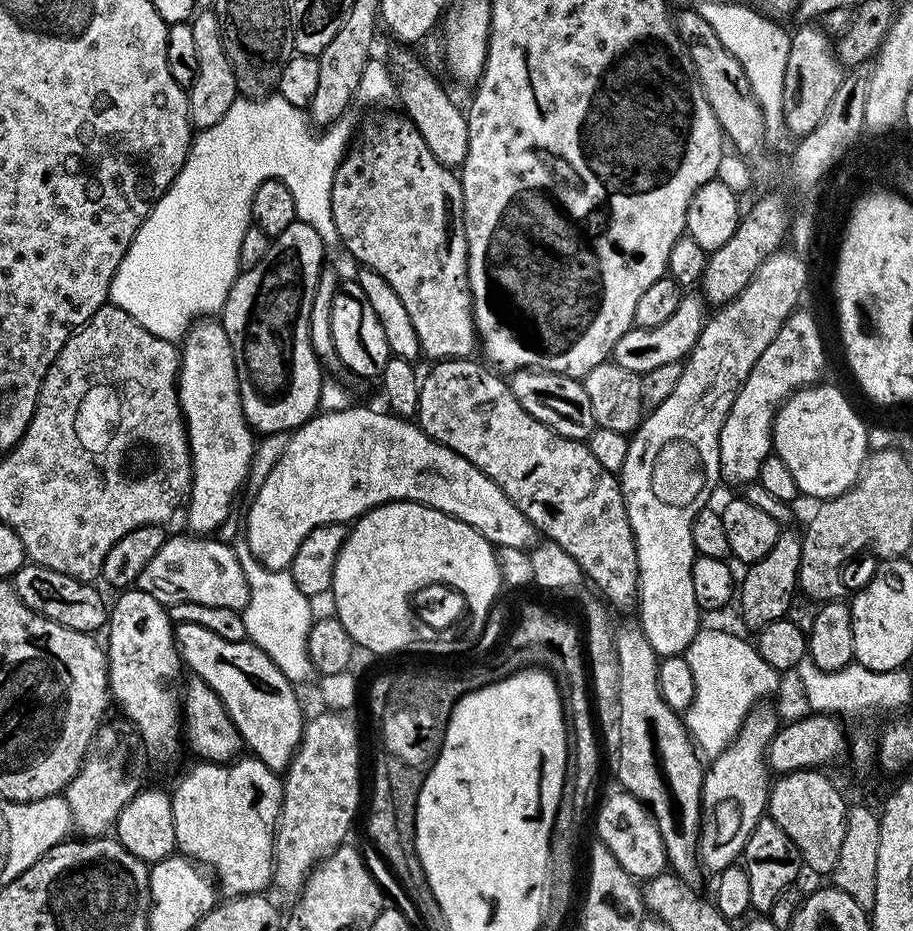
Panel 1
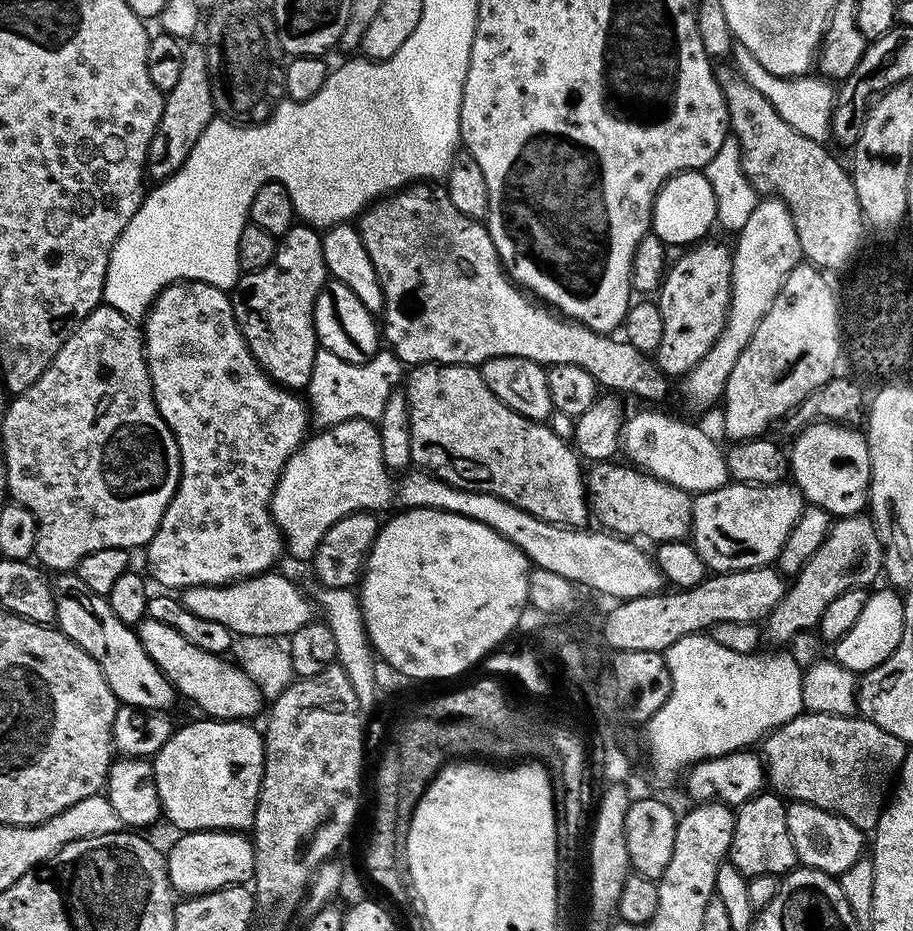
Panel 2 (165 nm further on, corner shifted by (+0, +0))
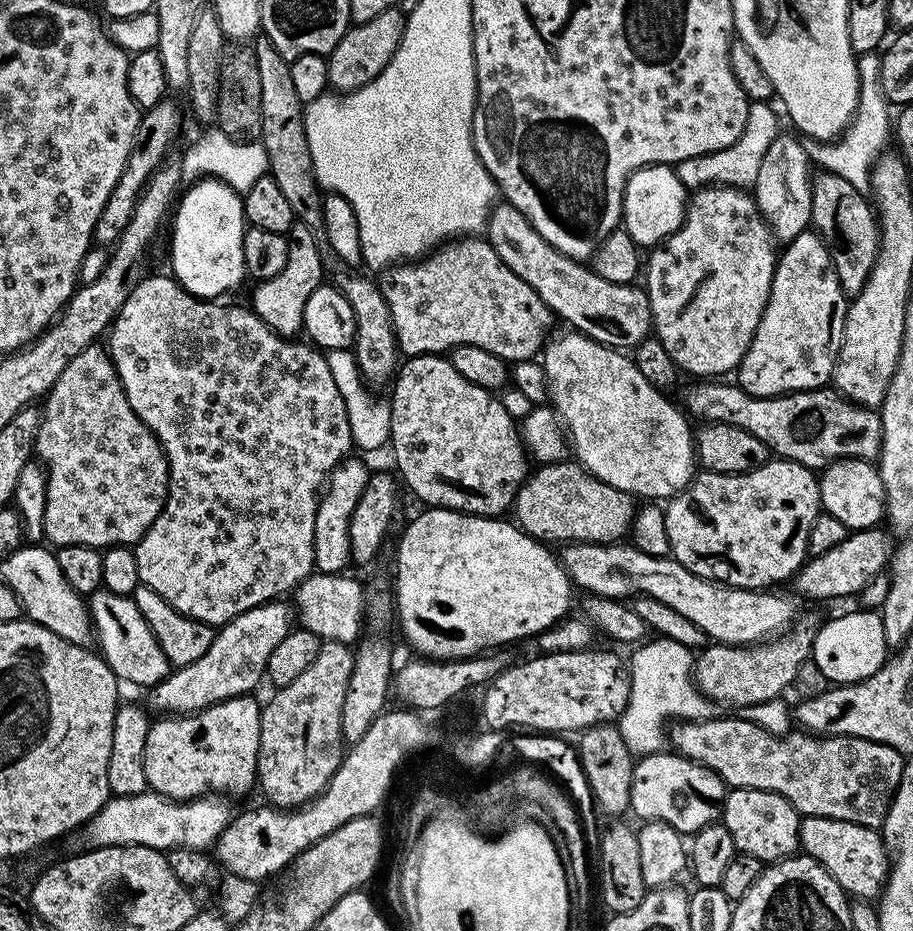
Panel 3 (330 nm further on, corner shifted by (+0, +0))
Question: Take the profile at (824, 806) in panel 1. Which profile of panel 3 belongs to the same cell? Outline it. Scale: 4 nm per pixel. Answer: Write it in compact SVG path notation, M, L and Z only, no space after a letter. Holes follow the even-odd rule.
M805 816L800 821L800 848L813 856L849 897L872 902L883 893L888 880L890 852L877 829L834 818Z

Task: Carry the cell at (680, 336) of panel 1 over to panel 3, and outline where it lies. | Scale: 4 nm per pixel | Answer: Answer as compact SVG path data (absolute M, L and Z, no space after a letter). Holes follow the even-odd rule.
M709 186L691 193L688 209L684 215L684 225L677 232L665 238L661 244L657 244L646 256L646 276L648 272L646 291L652 311L654 334L660 339L662 346L666 346L666 354L670 354L670 358L674 358L677 369L681 373L689 372L692 378L720 378L723 377L723 372L735 373L739 369L742 358L754 338L754 330L758 330L758 322L762 318L766 302L770 298L772 279L778 259L778 248L775 246L777 247L772 232L768 228L768 223L765 222L764 216L756 205L755 195L749 194L743 188L723 186Z

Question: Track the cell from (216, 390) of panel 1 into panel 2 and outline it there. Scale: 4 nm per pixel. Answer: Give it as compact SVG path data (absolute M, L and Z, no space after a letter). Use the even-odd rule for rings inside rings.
M181 280L178 284L172 284L163 288L158 293L147 316L142 321L142 335L144 338L144 357L148 359L150 370L150 382L154 402L158 406L158 414L170 426L170 430L176 439L176 445L180 451L180 481L176 487L174 498L170 498L170 506L166 506L166 514L162 514L162 522L154 534L154 538L146 546L148 552L147 575L161 584L161 589L185 590L192 587L214 587L216 585L234 583L236 580L246 579L275 569L276 559L280 552L285 551L284 538L280 535L280 528L272 521L272 495L280 481L282 470L291 456L299 450L310 432L310 409L303 395L295 391L281 388L260 368L260 364L250 354L242 334L238 330L238 322L234 318L232 309L232 297L225 289L215 288L206 282L197 280Z

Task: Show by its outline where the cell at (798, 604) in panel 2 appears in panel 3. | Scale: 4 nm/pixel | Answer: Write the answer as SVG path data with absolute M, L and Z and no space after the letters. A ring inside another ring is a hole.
M803 616L787 630L754 644L709 643L694 660L694 679L700 693L717 705L729 704L732 710L783 697L783 692L795 685L802 662L810 659L816 631L822 623L821 617Z

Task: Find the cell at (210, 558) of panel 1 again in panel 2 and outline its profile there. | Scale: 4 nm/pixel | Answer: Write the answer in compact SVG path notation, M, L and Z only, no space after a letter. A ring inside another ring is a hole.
M269 570L230 584L187 588L181 593L180 601L192 614L210 621L219 621L236 636L290 636L294 630L306 626L313 619L314 604L284 575L278 573ZM260 604L264 604L264 612L260 612Z

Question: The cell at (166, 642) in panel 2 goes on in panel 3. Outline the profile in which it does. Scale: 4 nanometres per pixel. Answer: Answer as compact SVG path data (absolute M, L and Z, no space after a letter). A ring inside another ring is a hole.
M101 590L92 593L87 606L92 613L92 626L98 644L100 640L99 655L104 657L117 681L125 685L141 684L145 690L151 690L158 682L165 680L170 671L168 659L166 654L162 654L158 638L154 638L150 626L146 626L146 618L142 618L142 610L138 610L132 596L119 596Z

